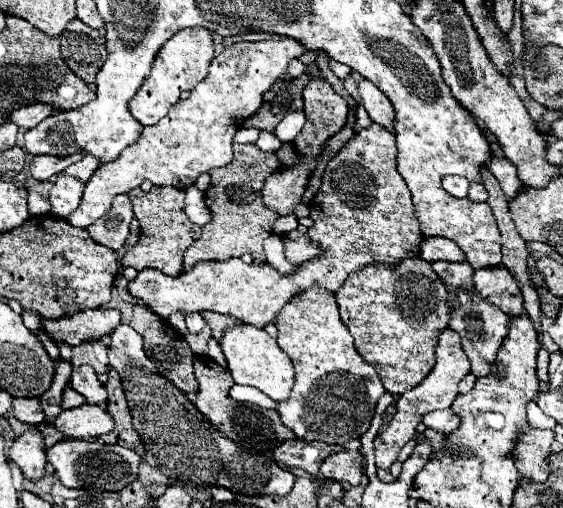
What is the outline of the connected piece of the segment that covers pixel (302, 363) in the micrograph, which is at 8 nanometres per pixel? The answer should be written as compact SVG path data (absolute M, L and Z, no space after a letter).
M317 287L307 289L305 293L291 299L291 303L287 303L283 311L279 311L273 323L279 329L279 347L289 355L295 367L293 391L287 401L281 401L277 405L281 421L303 441L325 441L331 445L343 445L351 439L359 439L359 435L367 431L375 413L375 405L383 395L385 387L375 369L365 363L353 347L353 337L339 317L335 295Z

